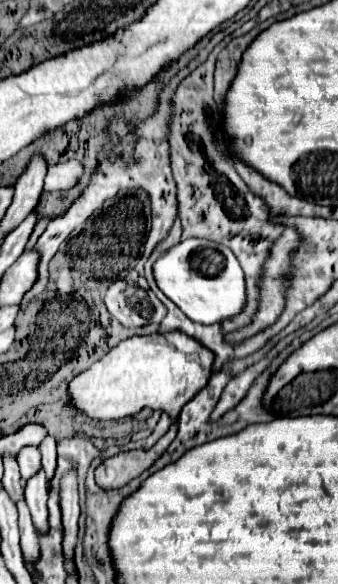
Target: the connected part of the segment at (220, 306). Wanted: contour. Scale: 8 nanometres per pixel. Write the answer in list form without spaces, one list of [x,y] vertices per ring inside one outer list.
[[[188,238],[172,246],[164,256],[160,256],[152,274],[156,286],[194,322],[214,324],[242,312],[246,302],[244,274],[242,268],[226,246],[204,238]]]

